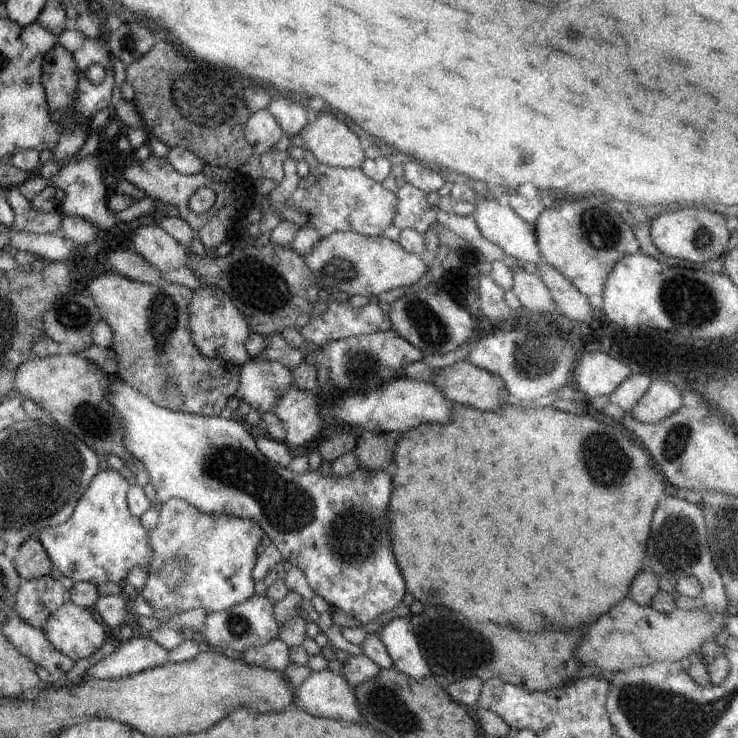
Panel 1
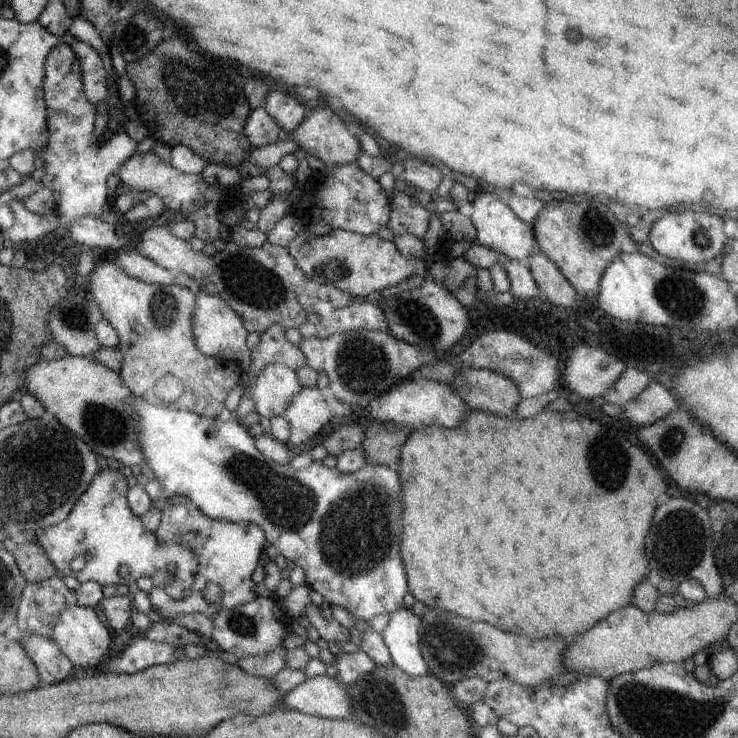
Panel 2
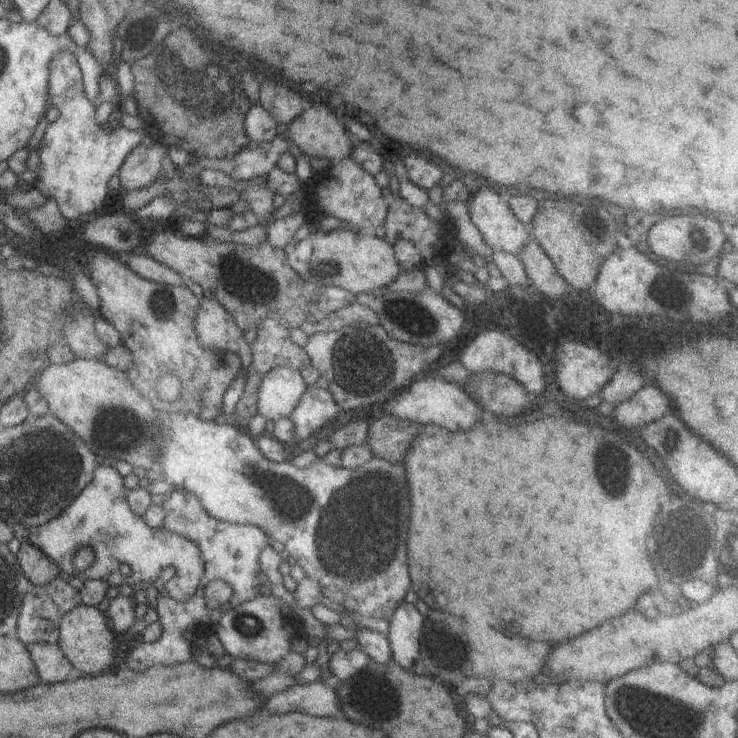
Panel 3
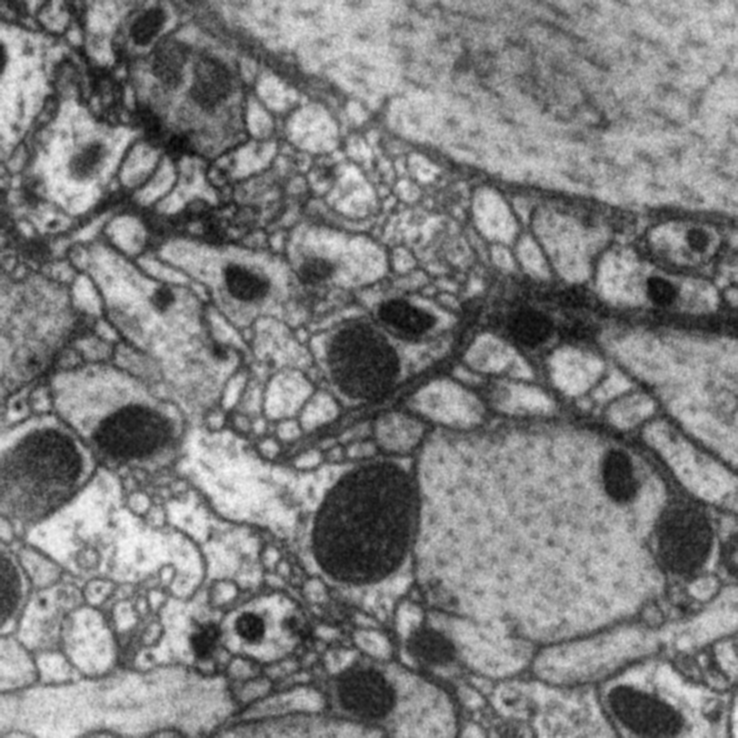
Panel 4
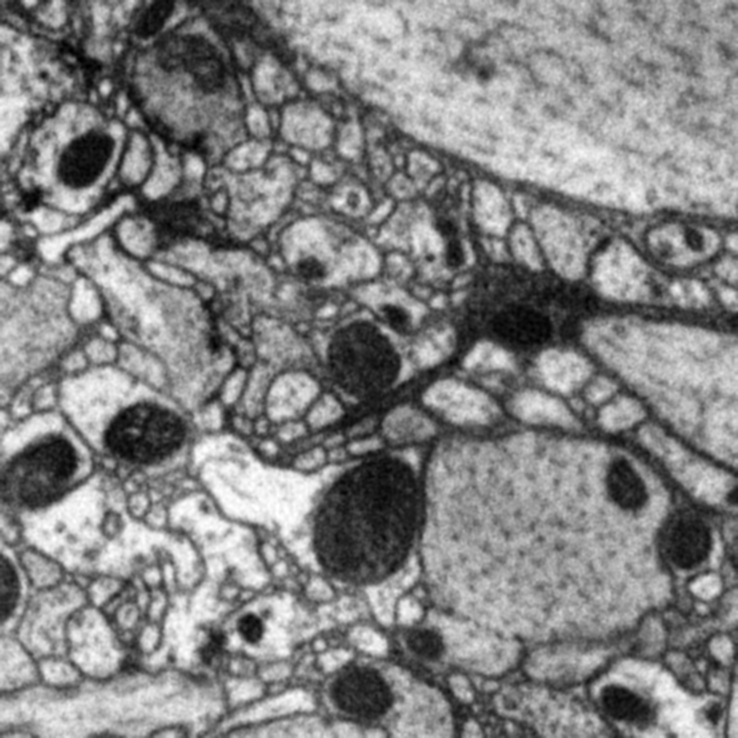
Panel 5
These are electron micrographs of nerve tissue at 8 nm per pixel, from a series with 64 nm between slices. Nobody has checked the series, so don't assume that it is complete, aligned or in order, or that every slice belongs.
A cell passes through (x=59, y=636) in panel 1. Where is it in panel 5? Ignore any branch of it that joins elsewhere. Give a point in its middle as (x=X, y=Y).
(x=97, y=652)

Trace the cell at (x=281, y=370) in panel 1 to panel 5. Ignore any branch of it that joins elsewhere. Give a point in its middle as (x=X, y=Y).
(x=290, y=396)

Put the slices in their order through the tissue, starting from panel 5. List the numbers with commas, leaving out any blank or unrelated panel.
5, 4, 3, 2, 1

